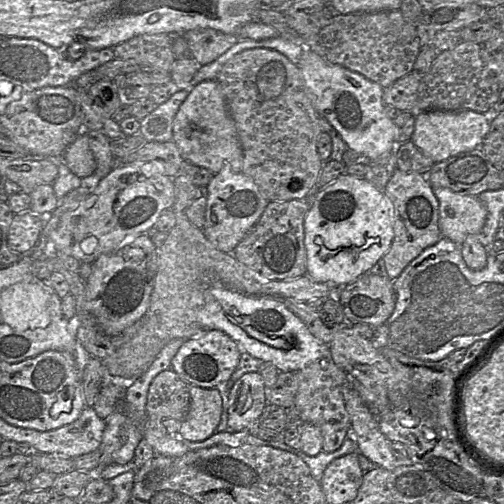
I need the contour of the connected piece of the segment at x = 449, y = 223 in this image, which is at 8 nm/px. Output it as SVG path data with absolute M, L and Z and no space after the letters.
M433 187L439 201L439 227L442 237L462 245L469 234L479 234L487 209L476 196L462 195L449 188Z

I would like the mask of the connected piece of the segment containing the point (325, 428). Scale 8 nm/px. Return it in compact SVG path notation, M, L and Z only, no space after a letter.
M329 357L312 362L297 371L297 392L294 407L298 410L302 423L317 426L322 433L322 451L331 453L336 451L348 436L350 417L345 407L342 387L349 384L349 377Z

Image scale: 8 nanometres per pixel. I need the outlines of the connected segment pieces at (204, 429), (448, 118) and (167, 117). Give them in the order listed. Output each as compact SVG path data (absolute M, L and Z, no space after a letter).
M190 386L190 404L178 436L183 441L199 442L216 433L223 401L216 388Z
M430 110L416 115L411 141L435 163L480 148L490 131L491 114L472 110Z
M179 90L155 107L140 120L139 134L148 142L168 142L173 139L173 122L179 107L188 96L187 90Z

